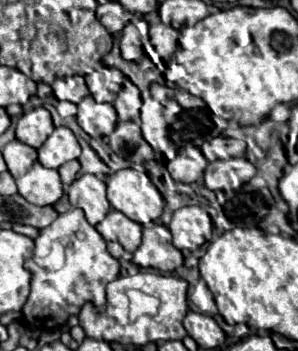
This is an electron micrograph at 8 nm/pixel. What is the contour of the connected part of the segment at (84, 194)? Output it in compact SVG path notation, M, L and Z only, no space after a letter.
M82 175L70 185L70 203L72 207L80 207L86 213L90 225L100 223L110 211L110 203L106 199L106 183L94 175Z

